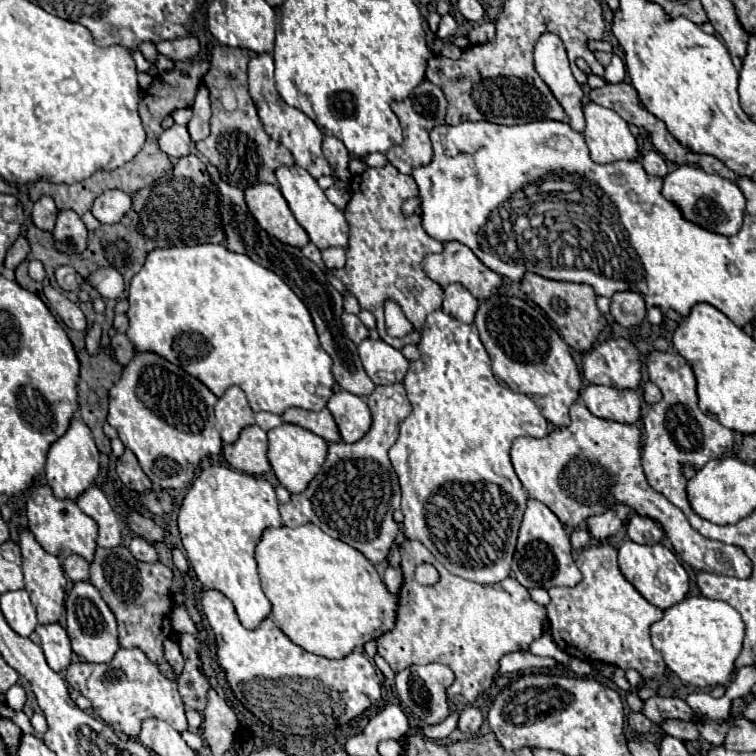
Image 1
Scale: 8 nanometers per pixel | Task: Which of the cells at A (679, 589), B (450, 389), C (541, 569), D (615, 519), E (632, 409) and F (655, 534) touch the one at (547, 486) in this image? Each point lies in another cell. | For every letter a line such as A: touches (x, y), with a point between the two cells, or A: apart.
A: touches (678, 558)
B: touches (512, 463)
C: touches (549, 509)
D: touches (608, 509)
E: touches (604, 417)
F: touches (651, 519)

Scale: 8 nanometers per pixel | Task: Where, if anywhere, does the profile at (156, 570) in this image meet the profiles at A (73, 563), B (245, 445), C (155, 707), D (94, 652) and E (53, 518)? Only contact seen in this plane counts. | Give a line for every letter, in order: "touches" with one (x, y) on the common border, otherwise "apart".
A: touches (88, 571)
B: apart
C: touches (150, 659)
D: touches (109, 609)
E: touches (92, 554)

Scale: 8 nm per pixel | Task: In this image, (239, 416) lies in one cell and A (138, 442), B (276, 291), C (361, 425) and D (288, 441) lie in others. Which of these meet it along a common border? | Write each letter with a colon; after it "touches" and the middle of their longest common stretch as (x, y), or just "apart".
A: touches (214, 421)
B: touches (243, 391)
C: apart
D: apart

